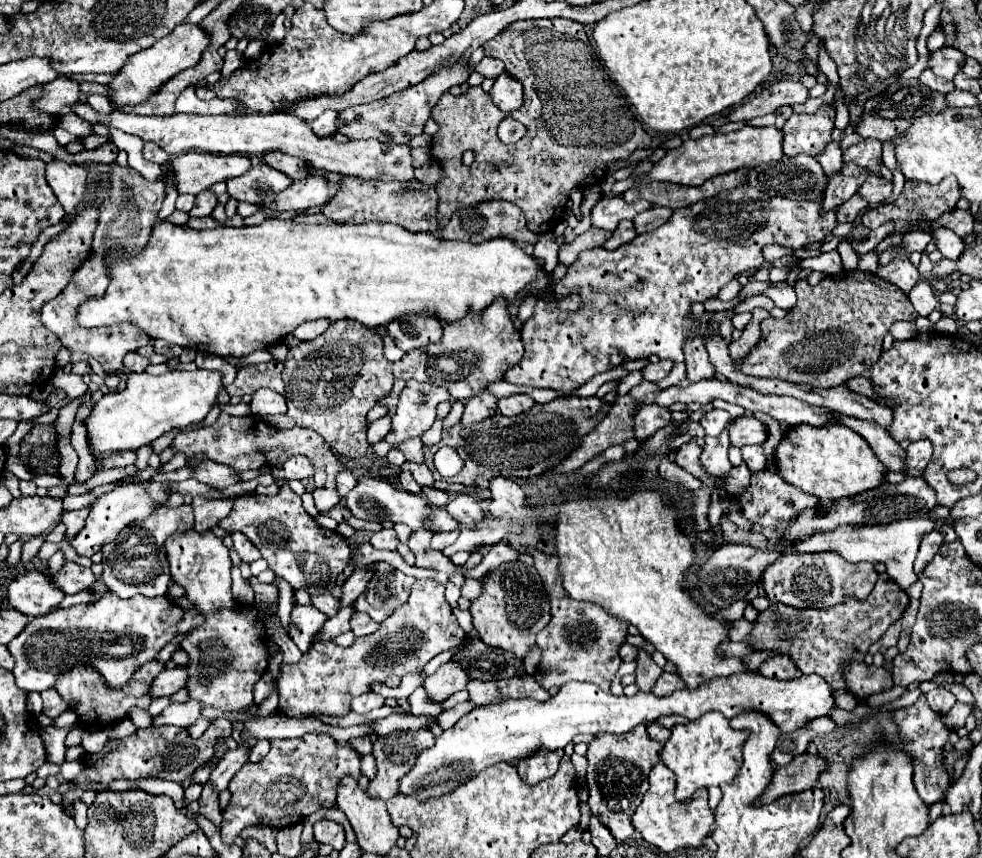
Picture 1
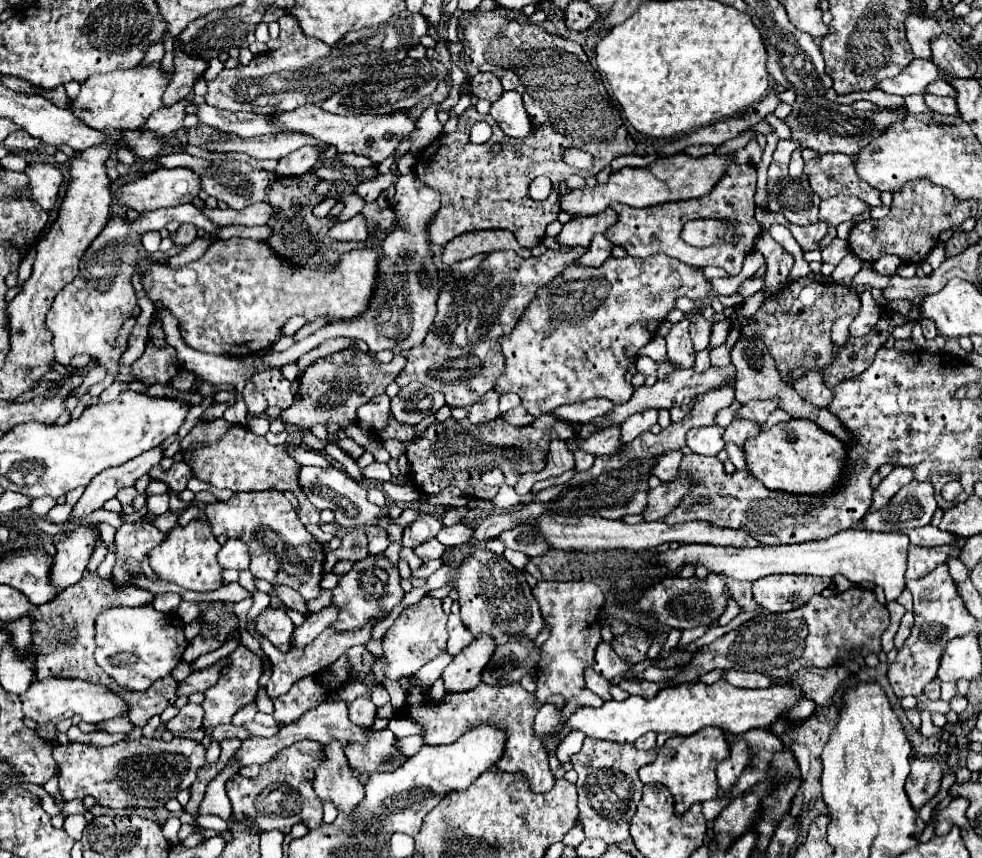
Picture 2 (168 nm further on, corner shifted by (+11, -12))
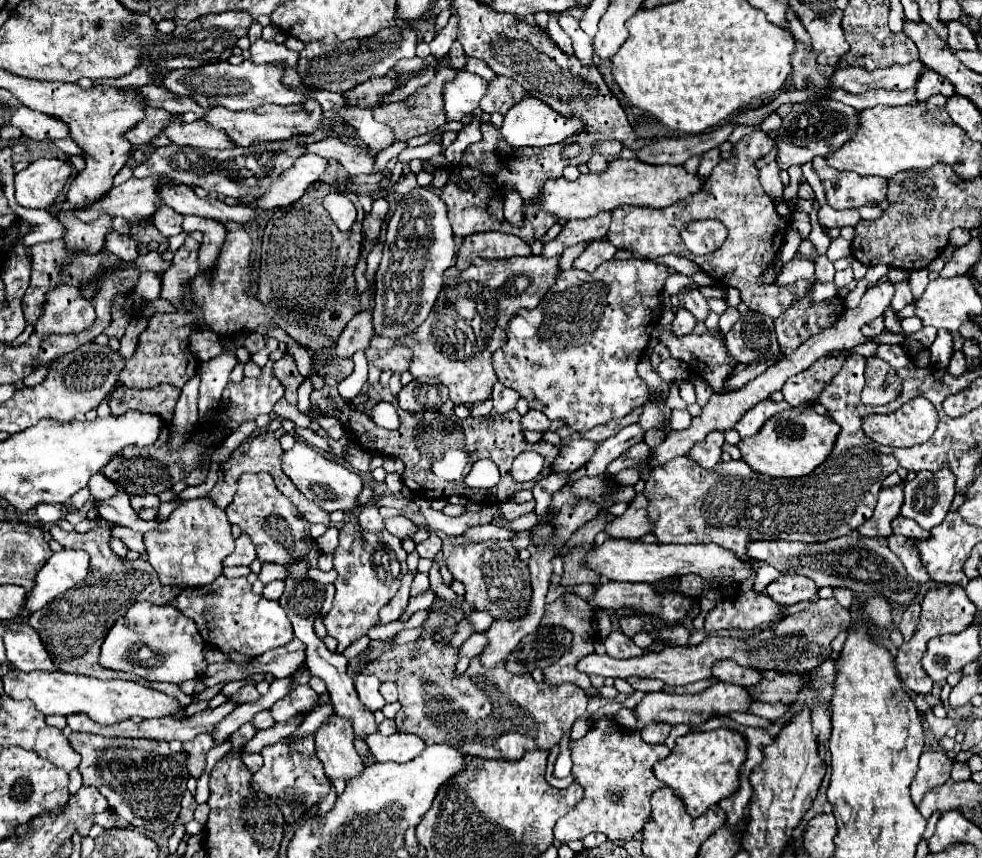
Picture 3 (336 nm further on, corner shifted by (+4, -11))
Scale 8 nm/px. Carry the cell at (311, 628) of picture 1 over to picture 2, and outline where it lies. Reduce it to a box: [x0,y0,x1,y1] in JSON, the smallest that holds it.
[255,608,295,652]

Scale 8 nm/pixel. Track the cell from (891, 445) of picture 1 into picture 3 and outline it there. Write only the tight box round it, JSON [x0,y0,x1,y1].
[726,311,780,363]

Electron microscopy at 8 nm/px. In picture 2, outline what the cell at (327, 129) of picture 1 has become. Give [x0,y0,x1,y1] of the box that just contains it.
[275,146,319,178]

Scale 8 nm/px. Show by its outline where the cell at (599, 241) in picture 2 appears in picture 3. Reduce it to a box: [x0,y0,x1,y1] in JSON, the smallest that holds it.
[574,239,616,271]

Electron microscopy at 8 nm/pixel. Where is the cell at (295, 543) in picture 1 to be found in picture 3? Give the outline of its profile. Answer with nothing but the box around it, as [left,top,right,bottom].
[226,473,320,567]

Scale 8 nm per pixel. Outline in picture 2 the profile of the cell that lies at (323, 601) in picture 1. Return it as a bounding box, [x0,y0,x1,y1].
[271,586,307,614]

